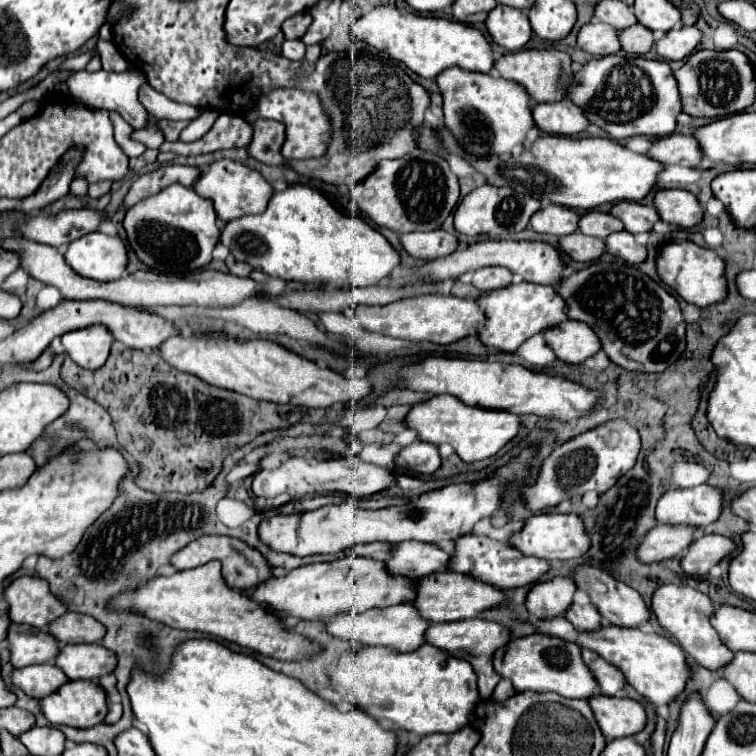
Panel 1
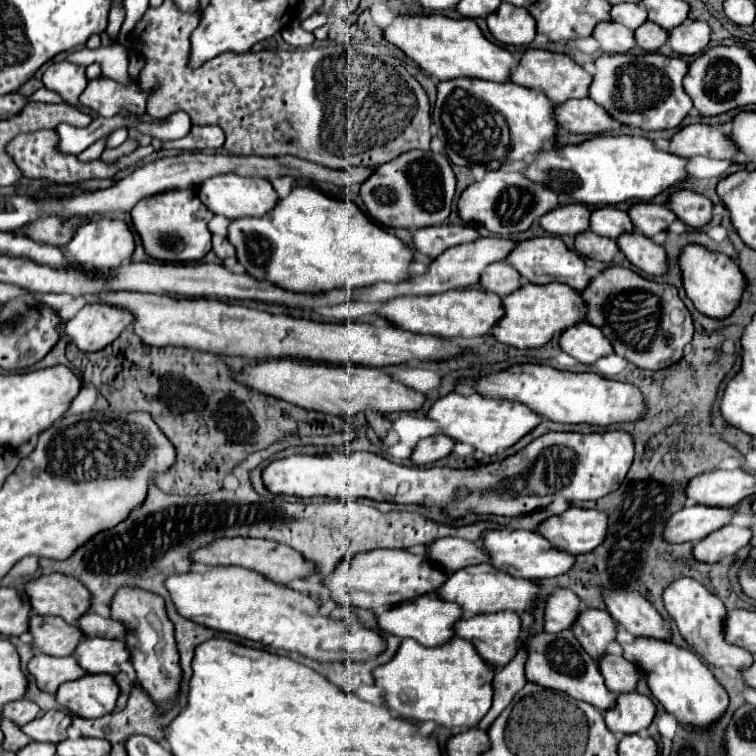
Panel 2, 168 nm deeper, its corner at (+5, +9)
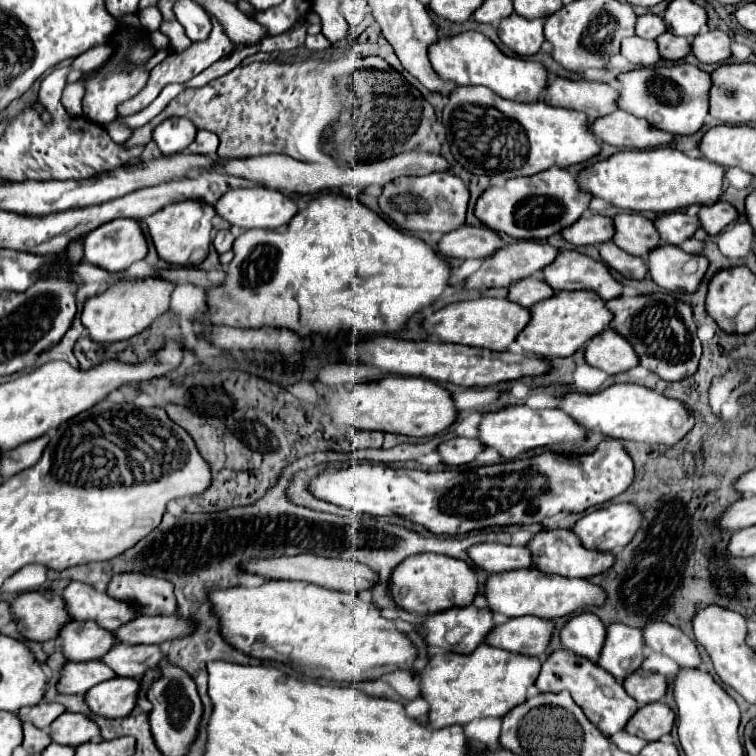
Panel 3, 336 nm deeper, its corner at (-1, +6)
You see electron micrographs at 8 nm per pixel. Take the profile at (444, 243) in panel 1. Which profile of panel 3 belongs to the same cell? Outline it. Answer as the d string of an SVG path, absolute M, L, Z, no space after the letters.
M462 225L456 231L446 233L438 241L438 251L444 257L456 259L486 259L502 245L496 231L488 227L468 227Z

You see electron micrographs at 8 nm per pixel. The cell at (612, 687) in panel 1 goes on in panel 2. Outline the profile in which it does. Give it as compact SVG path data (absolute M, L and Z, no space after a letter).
M606 654L598 662L600 672L606 680L606 688L614 694L634 692L636 684L640 680L640 670L634 662L628 662L624 656L612 656Z

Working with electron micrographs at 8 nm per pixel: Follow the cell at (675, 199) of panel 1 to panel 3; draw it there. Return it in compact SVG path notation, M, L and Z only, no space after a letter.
M716 201L712 205L704 205L698 209L700 227L708 235L718 235L728 223L736 219L736 215L738 215L736 209L732 209L732 205L726 201Z

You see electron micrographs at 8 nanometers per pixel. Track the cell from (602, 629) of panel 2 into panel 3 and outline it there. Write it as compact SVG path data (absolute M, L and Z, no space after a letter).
M612 623L606 627L604 647L600 651L598 665L622 681L636 671L642 663L642 631L624 623Z

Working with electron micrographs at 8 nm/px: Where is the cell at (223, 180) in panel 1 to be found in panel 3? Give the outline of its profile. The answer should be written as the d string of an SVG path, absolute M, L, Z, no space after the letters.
M252 187L252 189L232 189L228 193L224 193L216 205L214 205L216 213L220 217L224 217L230 225L242 227L242 229L254 229L254 227L264 227L264 229L278 229L282 225L286 225L298 211L296 203L290 201L286 195L282 195L280 191L272 191L272 189L262 189L262 187Z

